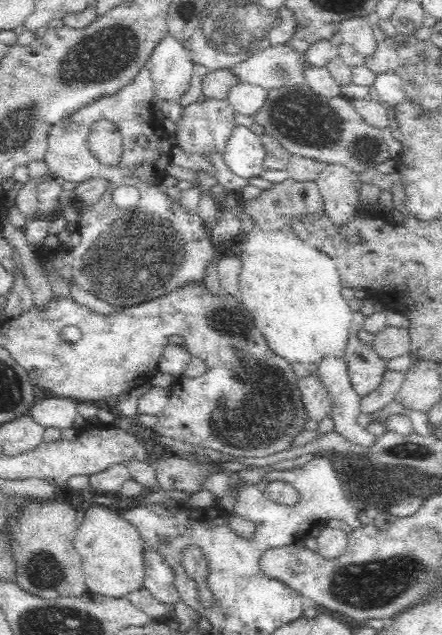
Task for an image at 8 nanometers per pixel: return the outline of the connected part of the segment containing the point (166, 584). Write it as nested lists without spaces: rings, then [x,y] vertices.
[[[142,550],[144,560],[144,585],[157,600],[175,605],[180,600],[180,594],[174,583],[174,574],[161,555],[154,550]]]

